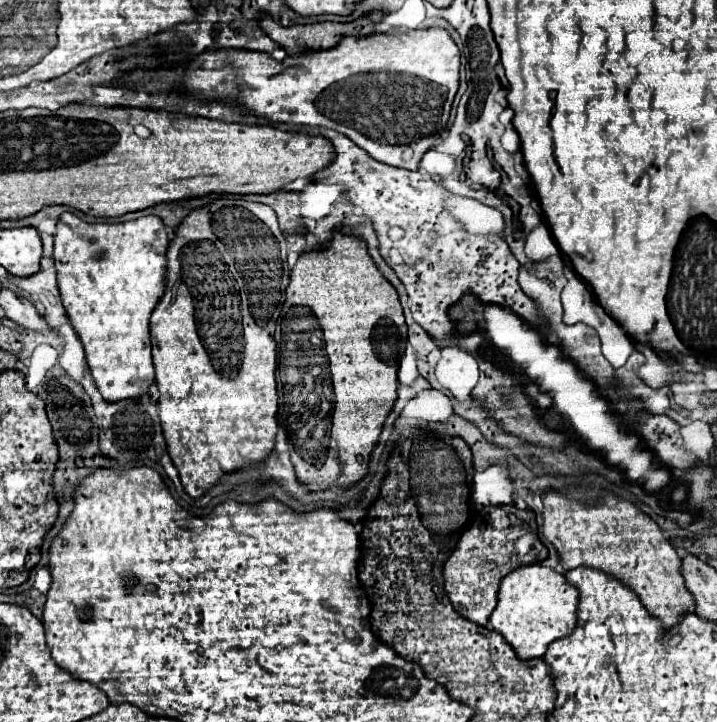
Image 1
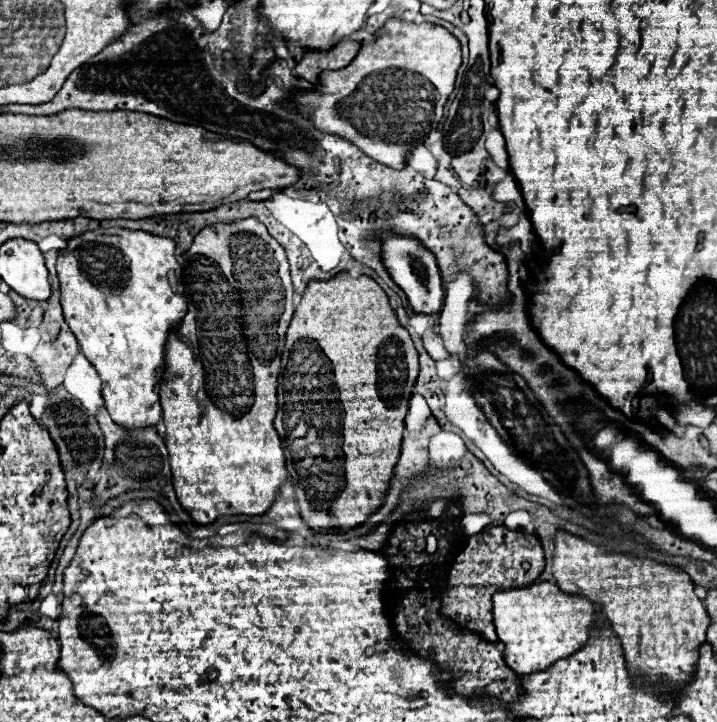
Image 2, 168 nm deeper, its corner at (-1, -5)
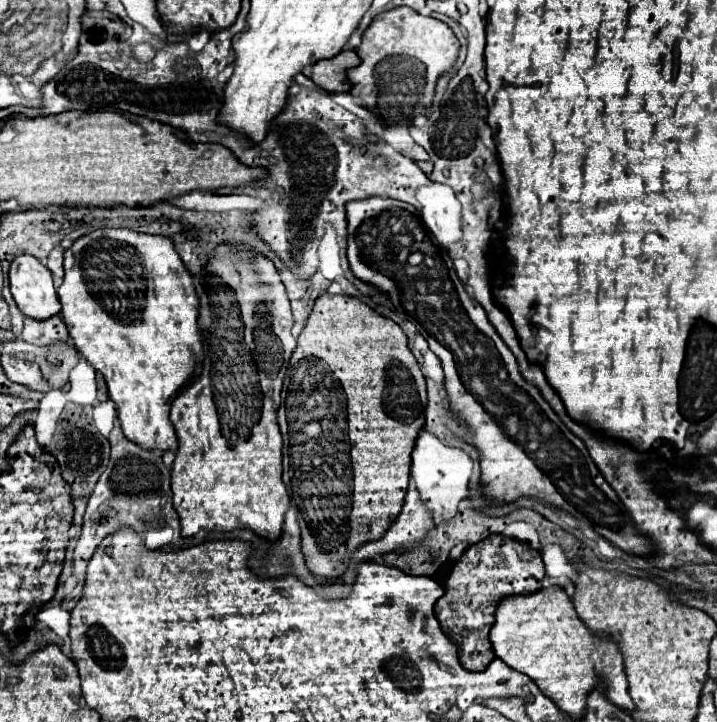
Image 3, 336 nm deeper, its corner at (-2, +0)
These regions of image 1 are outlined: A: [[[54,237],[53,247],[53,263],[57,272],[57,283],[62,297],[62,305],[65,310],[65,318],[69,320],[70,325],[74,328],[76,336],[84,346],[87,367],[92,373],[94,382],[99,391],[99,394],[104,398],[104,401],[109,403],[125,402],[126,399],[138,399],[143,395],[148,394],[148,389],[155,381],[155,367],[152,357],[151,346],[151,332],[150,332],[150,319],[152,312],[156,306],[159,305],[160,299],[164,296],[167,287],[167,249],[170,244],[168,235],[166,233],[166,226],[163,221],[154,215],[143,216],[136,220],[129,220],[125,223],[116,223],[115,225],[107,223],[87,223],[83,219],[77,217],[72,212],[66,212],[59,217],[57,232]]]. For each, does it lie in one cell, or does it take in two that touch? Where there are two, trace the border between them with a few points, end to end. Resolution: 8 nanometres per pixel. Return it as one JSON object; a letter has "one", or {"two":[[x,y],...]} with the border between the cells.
{"A":"one"}

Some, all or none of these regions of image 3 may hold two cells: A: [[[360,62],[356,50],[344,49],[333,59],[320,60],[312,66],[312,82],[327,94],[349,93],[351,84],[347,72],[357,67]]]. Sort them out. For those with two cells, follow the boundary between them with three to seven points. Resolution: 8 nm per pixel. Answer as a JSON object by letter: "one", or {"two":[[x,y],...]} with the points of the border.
{"A":"one"}

